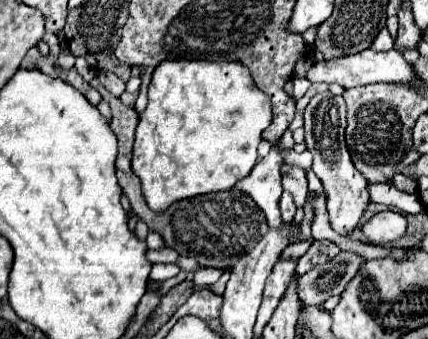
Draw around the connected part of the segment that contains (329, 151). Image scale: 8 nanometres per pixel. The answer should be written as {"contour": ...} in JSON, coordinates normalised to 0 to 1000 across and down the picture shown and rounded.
{"contour":[[[771,271],[738,277],[724,307],[710,324],[710,383],[715,383],[715,431],[734,460],[729,501],[752,531],[762,584],[766,584],[766,637],[771,667],[799,690],[813,696],[841,655],[860,590],[860,537],[855,525],[827,496],[808,419],[804,419],[804,383],[808,383],[808,307],[799,283],[780,283]]]}

